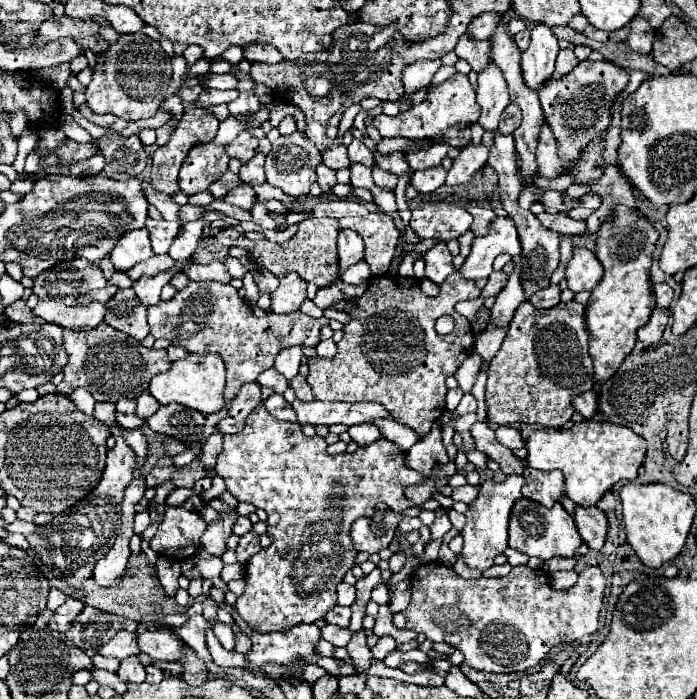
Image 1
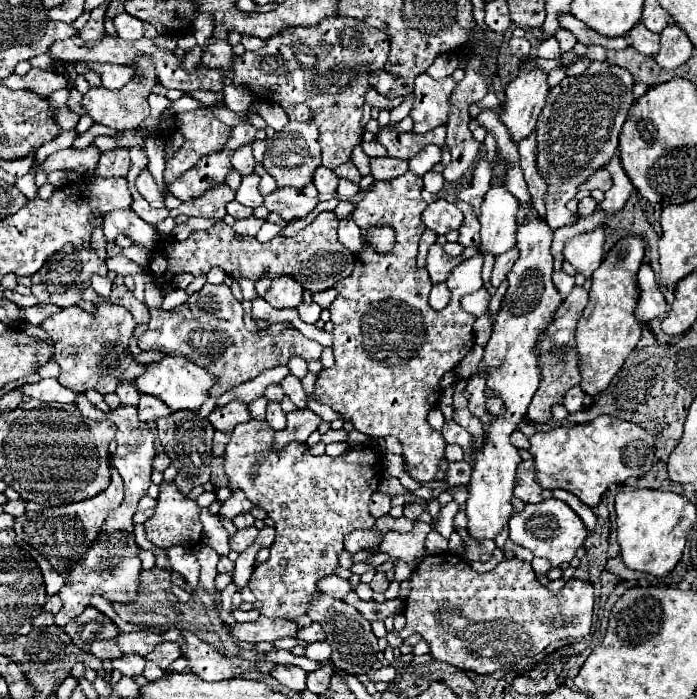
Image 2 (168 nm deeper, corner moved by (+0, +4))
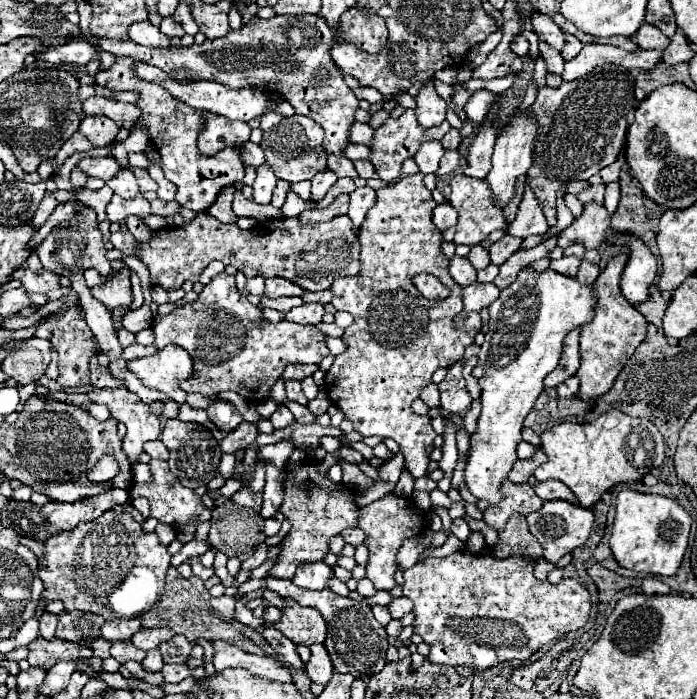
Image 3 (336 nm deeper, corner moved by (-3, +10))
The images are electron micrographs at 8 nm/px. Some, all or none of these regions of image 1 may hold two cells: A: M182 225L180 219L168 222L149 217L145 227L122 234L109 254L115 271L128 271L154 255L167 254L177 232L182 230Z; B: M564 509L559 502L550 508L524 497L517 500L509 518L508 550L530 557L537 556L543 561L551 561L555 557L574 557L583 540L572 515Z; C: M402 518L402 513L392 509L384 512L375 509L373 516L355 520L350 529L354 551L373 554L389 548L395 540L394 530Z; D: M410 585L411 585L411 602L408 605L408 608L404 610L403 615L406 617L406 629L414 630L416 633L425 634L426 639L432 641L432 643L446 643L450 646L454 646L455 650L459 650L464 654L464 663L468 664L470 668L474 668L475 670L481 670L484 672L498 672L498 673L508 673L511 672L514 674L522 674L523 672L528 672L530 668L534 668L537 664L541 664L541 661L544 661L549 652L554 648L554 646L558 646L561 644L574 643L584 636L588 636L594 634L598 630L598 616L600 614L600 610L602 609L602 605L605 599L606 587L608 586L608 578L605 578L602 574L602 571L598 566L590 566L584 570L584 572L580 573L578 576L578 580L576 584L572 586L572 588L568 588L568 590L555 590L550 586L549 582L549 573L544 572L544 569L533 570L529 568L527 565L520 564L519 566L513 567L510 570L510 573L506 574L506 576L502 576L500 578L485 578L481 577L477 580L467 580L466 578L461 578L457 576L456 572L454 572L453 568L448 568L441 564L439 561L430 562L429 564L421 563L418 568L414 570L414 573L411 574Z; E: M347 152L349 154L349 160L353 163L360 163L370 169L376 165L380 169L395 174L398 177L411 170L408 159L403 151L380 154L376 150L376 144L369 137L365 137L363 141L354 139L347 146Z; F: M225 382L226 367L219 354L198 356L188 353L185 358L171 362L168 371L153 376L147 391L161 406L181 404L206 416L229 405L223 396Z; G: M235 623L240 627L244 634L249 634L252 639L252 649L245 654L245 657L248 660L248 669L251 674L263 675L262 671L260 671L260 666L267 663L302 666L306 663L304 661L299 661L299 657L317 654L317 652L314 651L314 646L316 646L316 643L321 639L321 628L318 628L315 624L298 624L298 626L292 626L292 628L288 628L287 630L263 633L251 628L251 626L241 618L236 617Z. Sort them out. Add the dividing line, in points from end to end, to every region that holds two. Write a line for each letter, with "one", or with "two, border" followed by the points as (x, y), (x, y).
A: two, border (145, 226), (150, 240), (154, 254)
B: one
C: one
D: one
E: two, border (363, 141), (372, 153), (375, 164)
F: one
G: one

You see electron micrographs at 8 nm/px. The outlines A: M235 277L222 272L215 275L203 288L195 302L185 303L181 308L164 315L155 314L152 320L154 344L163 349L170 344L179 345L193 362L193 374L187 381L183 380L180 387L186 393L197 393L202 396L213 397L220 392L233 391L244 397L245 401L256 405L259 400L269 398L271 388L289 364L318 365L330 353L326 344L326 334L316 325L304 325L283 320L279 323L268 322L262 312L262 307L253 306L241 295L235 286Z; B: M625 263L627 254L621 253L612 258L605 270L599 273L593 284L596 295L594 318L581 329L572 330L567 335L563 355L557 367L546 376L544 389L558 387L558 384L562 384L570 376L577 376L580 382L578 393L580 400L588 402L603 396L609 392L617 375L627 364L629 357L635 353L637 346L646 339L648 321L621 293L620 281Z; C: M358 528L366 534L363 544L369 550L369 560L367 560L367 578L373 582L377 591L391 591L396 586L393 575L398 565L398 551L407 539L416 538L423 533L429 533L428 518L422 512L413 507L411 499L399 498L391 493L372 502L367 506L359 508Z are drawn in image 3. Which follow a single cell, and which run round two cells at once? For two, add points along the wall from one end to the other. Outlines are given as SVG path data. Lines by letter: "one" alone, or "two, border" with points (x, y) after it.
A: one
B: two, border (580, 329), (577, 341), (579, 365), (575, 375)
C: one

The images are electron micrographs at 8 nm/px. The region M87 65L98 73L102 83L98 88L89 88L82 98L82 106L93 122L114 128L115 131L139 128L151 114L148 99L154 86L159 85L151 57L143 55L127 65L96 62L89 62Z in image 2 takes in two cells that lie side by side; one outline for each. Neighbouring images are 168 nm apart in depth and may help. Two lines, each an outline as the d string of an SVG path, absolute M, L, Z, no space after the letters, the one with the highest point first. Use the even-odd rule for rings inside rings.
M149 55L137 57L137 60L129 62L127 67L137 73L131 82L127 82L124 87L118 90L110 90L104 86L98 88L89 88L83 95L82 106L85 112L94 120L94 123L102 124L114 128L115 131L126 129L136 129L150 116L150 105L148 102L154 86L159 85L156 69L153 67L153 61Z
M89 62L87 65L101 77L101 86L110 90L118 90L124 87L127 82L132 81L134 76L137 76L137 73L132 71L132 68L127 67L127 65L96 62Z

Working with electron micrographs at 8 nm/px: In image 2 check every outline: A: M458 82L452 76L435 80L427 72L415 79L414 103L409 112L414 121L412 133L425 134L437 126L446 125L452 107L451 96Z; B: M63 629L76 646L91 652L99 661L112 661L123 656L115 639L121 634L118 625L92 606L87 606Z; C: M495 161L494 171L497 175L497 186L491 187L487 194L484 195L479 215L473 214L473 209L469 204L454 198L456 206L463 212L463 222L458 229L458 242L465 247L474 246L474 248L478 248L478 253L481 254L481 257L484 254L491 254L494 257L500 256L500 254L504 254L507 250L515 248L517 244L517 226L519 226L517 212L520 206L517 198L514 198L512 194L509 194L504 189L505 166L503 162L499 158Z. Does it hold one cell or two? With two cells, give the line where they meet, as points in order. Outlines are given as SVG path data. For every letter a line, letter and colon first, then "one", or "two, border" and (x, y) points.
A: one
B: two, border (114, 639), (97, 639), (90, 645), (90, 651)
C: two, border (477, 215), (480, 227), (477, 247)

